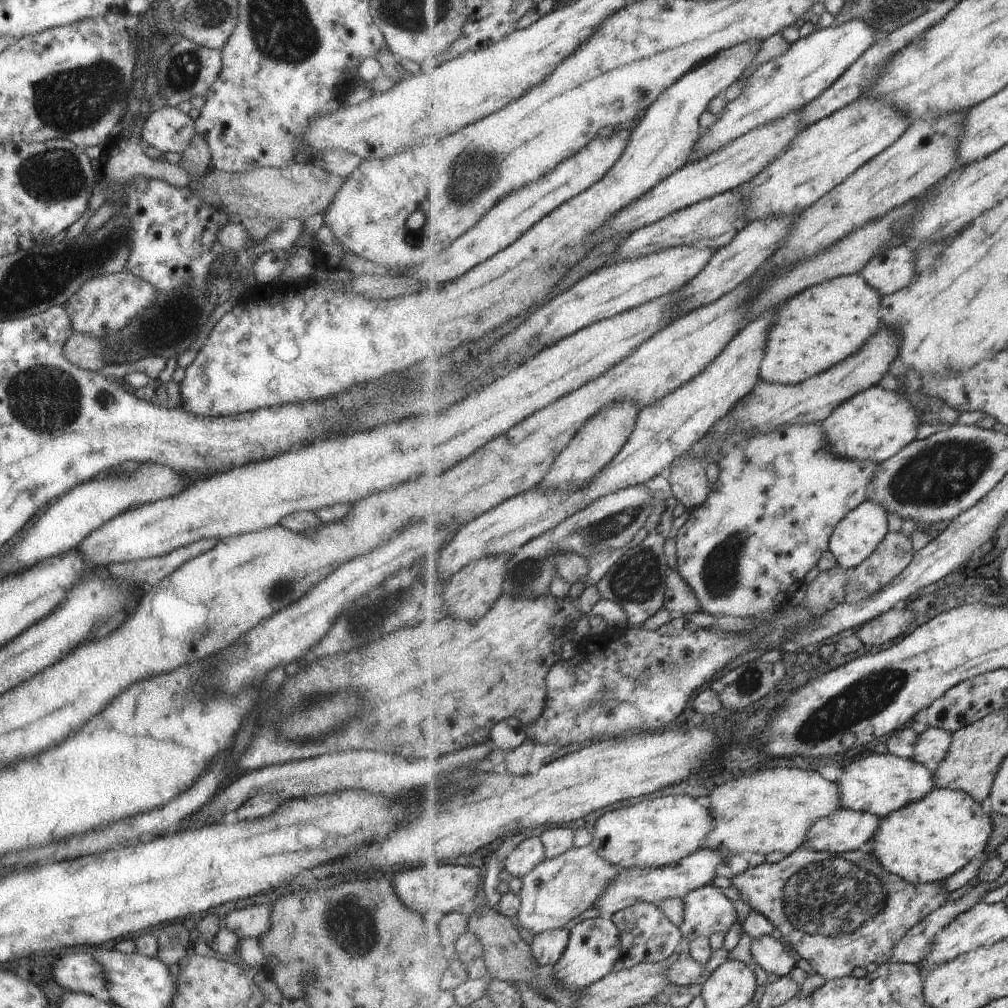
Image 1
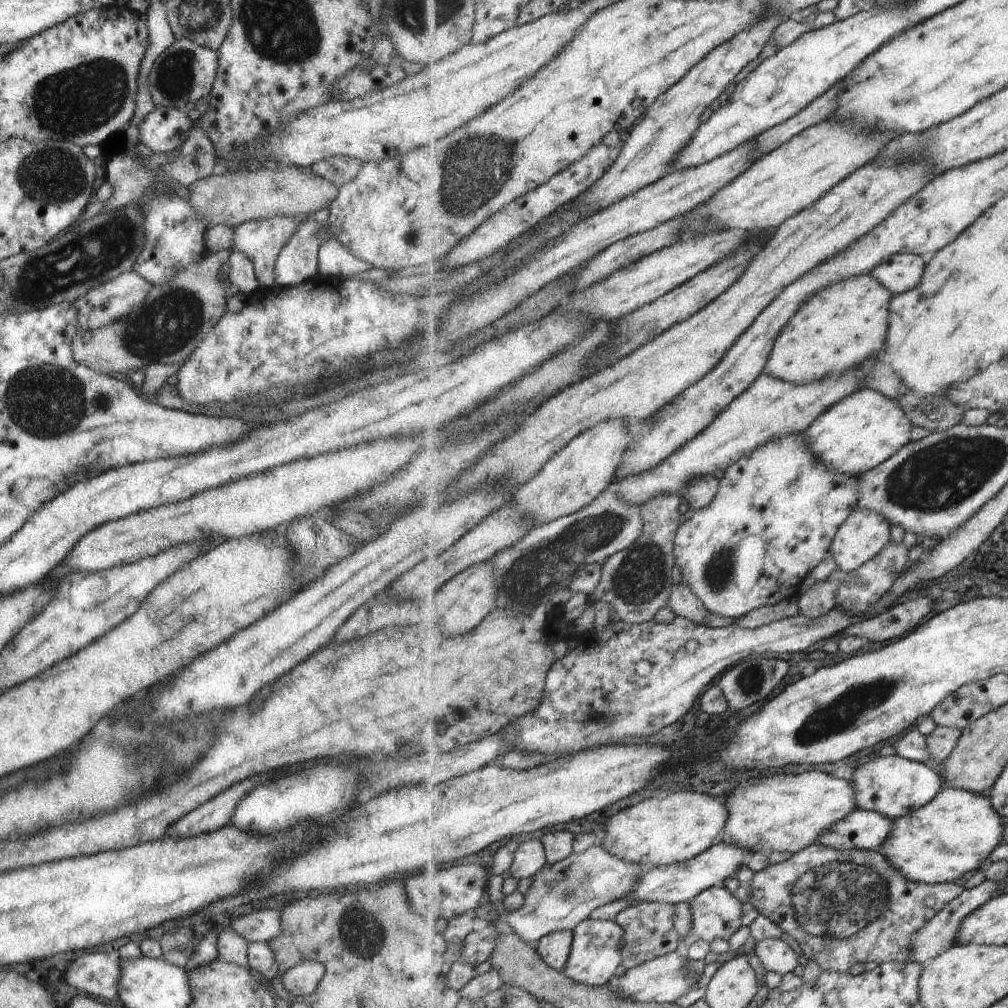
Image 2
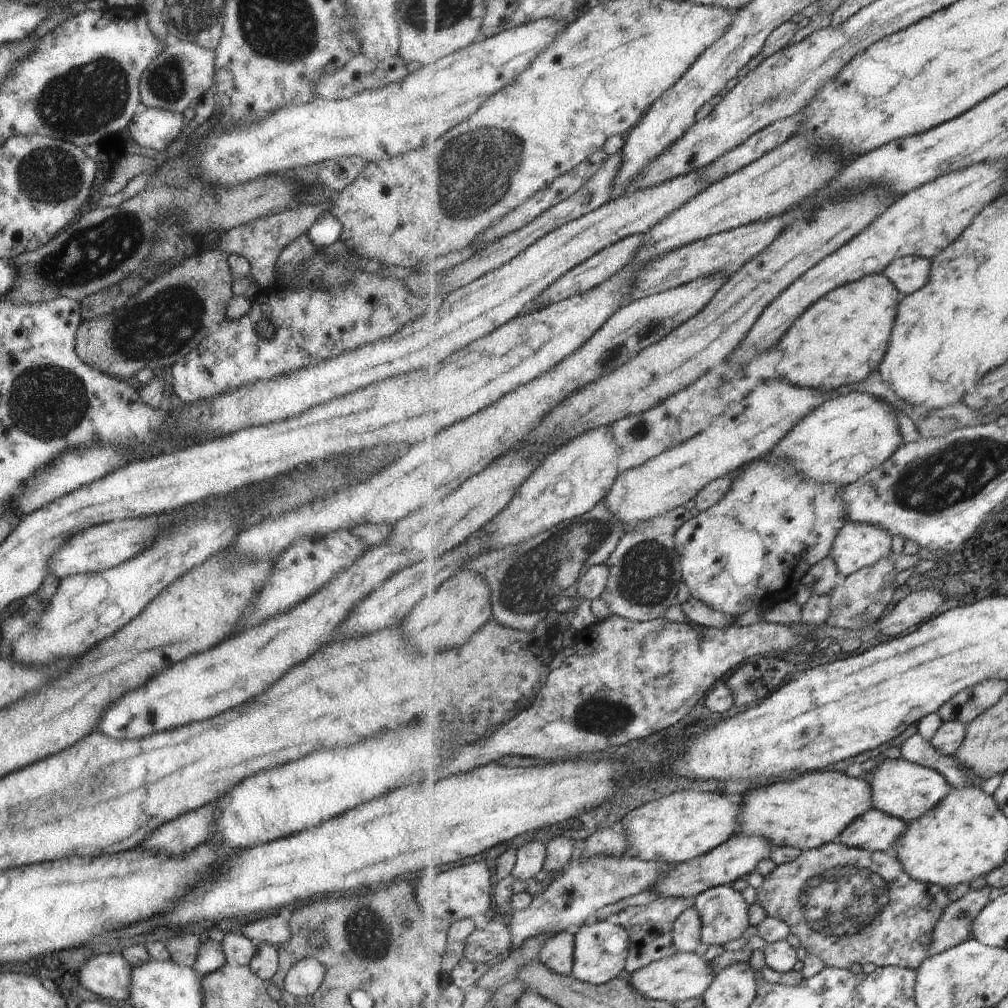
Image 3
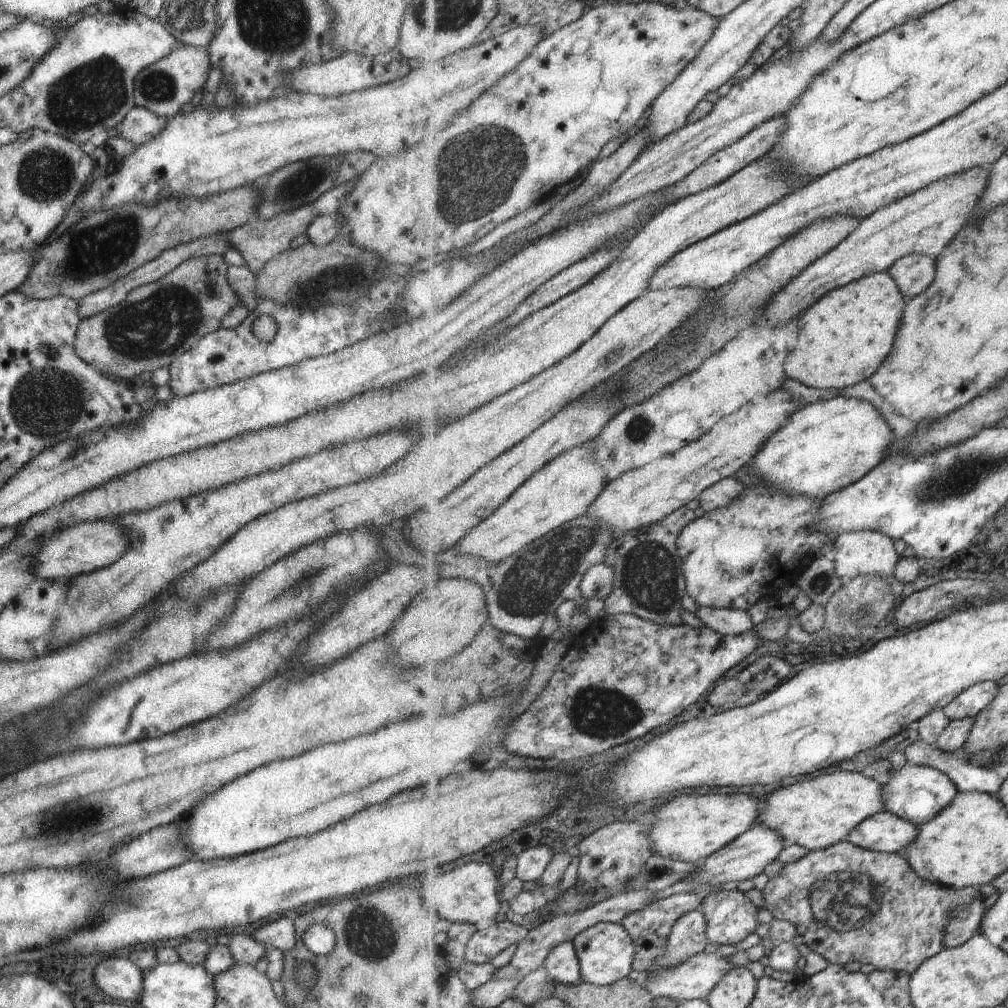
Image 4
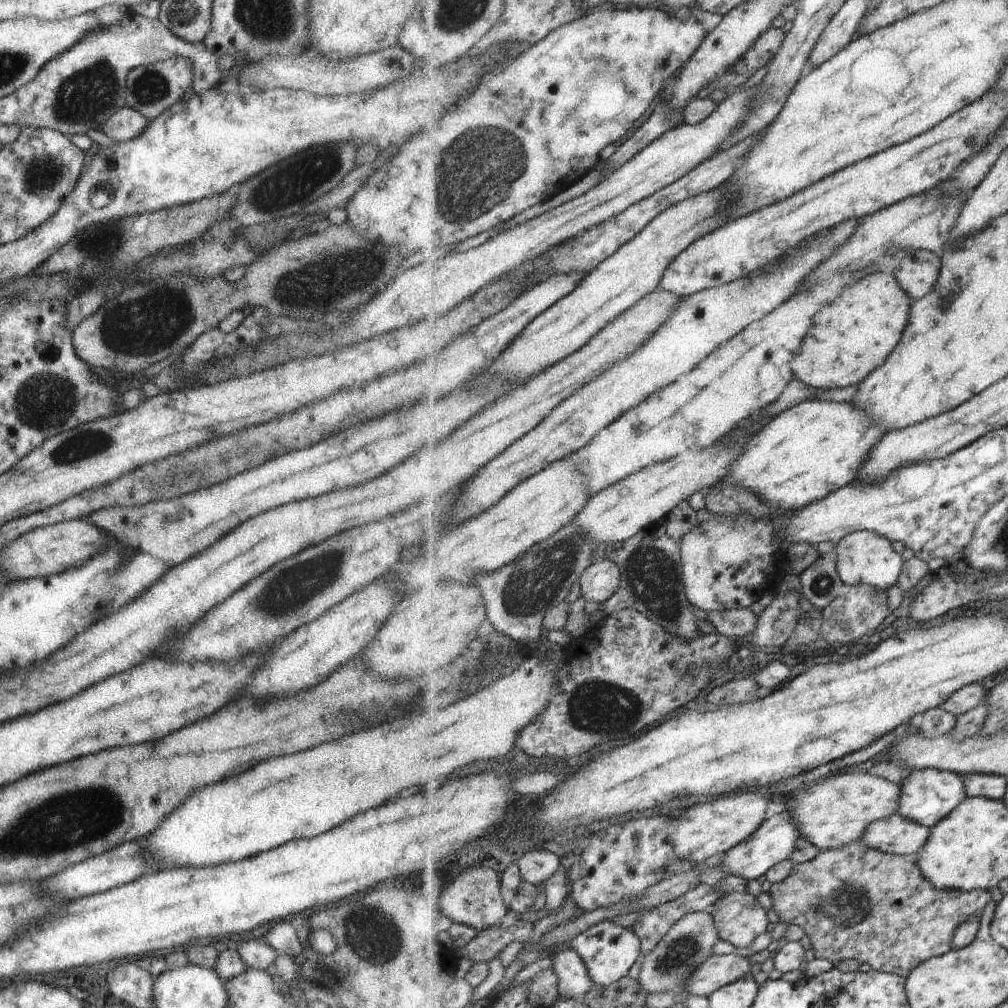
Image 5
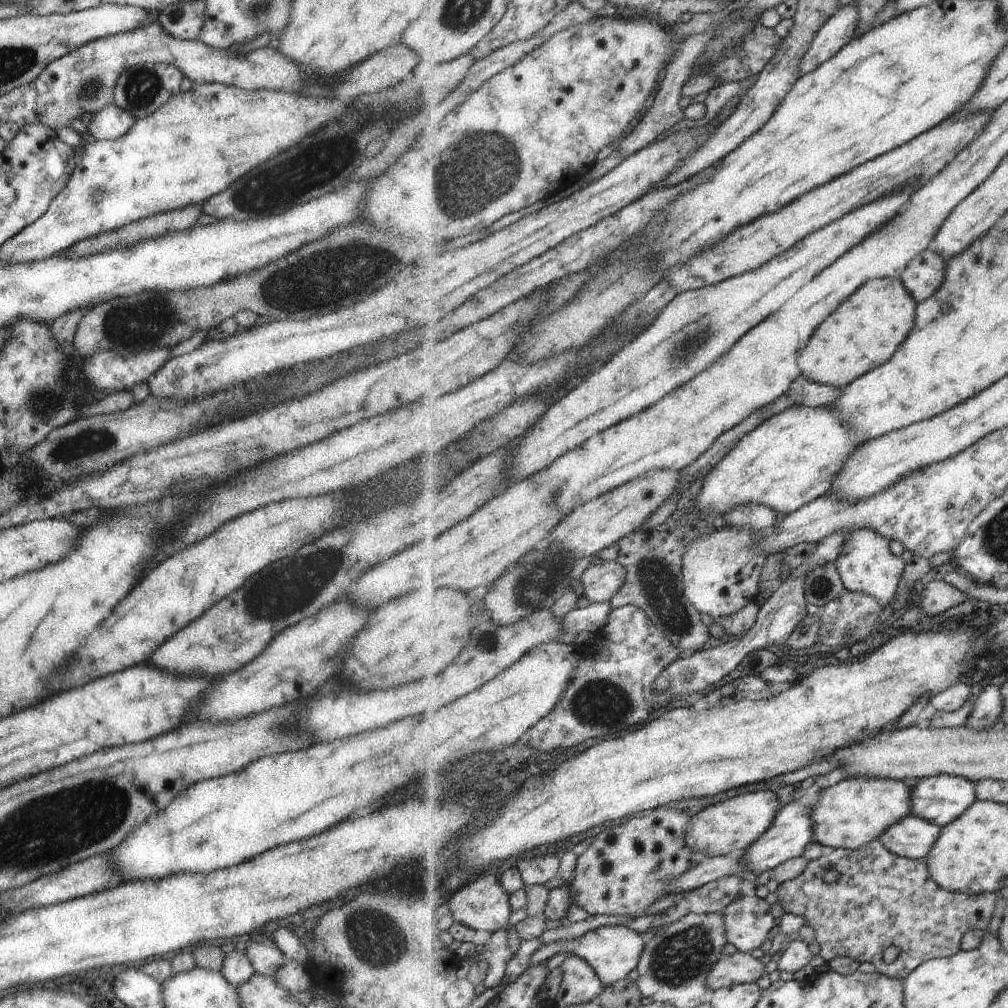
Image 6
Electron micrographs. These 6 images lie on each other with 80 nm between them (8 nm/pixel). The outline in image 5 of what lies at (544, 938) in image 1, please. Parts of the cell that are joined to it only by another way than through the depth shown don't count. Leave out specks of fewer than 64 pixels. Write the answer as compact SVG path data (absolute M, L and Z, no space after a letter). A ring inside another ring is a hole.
M561 949L555 953L551 969L559 978L560 999L580 1000L596 985L581 955L573 949Z

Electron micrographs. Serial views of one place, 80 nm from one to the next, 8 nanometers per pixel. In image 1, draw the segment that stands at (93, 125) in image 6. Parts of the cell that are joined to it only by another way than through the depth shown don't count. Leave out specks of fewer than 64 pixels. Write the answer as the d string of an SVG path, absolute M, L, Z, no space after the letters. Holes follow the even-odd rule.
M175 107L149 113L140 131L141 140L159 152L181 153L195 133L193 120Z

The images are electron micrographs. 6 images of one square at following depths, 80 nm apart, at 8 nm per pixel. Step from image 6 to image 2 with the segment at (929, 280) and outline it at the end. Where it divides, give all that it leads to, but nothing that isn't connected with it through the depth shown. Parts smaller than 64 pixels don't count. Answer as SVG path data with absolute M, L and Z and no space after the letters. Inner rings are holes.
M893 255L877 268L873 268L872 276L875 276L885 288L889 288L893 295L904 294L921 284L927 261L928 258L921 255Z

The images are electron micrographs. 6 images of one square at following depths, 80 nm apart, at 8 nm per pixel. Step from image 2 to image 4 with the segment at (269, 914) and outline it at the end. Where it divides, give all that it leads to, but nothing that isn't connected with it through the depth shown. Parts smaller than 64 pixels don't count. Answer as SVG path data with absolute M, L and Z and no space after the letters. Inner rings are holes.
M283 914L281 918L271 918L264 925L253 930L250 935L262 942L267 948L276 948L281 952L290 948L296 941L292 915Z

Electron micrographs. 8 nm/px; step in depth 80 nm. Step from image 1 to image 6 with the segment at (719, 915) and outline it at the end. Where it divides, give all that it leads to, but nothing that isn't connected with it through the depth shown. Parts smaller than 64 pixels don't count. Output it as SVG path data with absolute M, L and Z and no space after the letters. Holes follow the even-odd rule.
M756 895L742 896L718 913L724 918L728 942L742 953L759 954L759 946L775 926L771 904Z

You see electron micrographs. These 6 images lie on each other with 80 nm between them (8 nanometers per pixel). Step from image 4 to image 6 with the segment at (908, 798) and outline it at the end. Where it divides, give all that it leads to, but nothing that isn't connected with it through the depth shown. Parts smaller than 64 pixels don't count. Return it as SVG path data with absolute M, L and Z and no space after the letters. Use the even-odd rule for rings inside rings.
M930 776L912 788L910 814L944 827L968 811L977 799L974 782L965 777Z

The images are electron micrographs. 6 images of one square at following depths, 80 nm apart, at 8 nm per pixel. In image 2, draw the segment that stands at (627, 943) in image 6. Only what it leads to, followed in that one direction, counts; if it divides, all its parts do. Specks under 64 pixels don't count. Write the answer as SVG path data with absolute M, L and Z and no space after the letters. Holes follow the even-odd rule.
M585 920L573 931L574 944L569 956L569 964L562 972L588 986L607 985L614 977L617 968L622 966L622 950L625 946L625 930L617 922L603 920Z

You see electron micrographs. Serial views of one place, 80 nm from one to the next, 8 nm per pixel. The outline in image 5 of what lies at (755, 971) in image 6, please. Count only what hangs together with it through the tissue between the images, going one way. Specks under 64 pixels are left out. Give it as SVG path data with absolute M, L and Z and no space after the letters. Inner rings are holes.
M733 953L713 955L692 974L686 984L686 992L694 997L709 997L727 984L751 975L752 964L751 960Z

